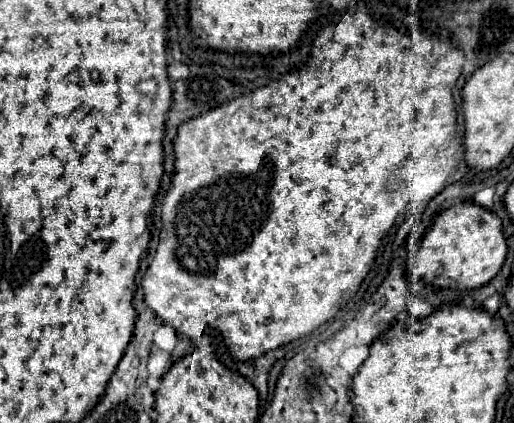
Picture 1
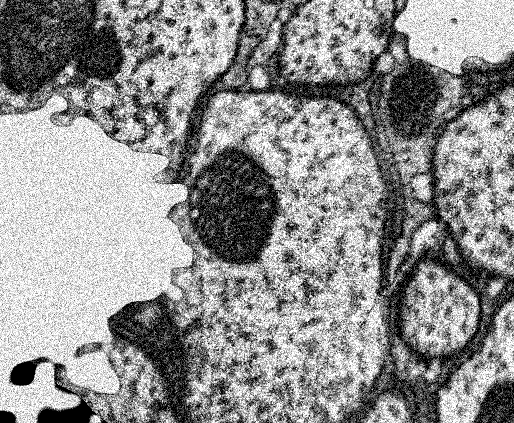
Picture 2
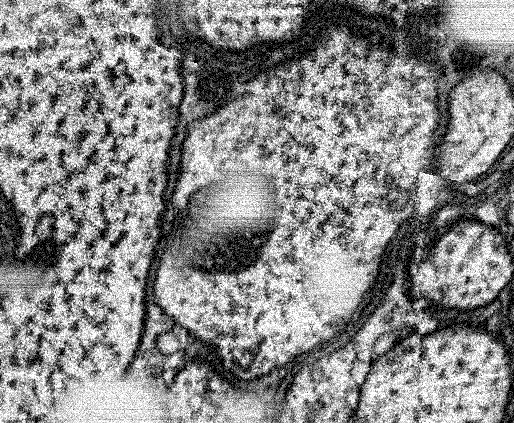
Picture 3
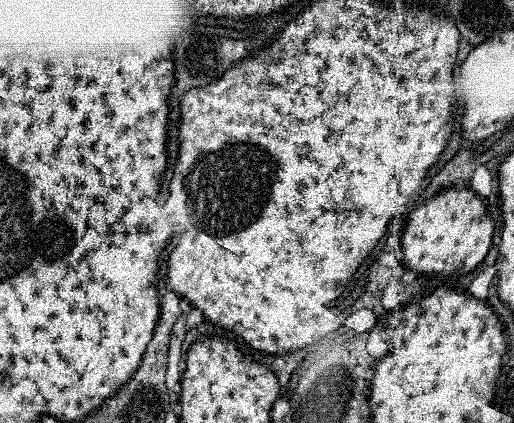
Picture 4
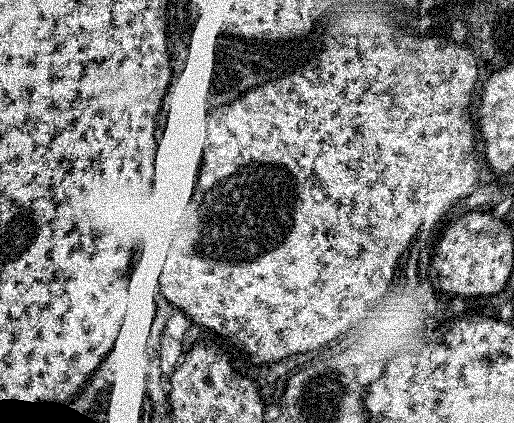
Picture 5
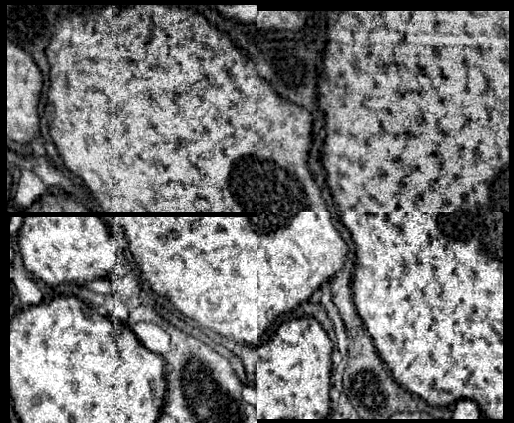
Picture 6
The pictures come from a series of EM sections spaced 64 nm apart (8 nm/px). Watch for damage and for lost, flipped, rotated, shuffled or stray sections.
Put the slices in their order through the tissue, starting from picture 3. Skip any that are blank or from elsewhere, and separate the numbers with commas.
3, 1, 5, 2, 4, 6

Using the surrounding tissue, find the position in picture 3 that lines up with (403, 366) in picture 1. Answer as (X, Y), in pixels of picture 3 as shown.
(409, 380)

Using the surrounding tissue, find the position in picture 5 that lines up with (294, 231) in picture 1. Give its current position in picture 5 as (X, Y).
(316, 247)

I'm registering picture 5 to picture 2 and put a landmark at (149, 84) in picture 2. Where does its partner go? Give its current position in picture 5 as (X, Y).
(75, 241)

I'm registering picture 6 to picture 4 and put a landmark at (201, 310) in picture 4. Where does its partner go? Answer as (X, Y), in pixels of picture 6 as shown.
(313, 298)

